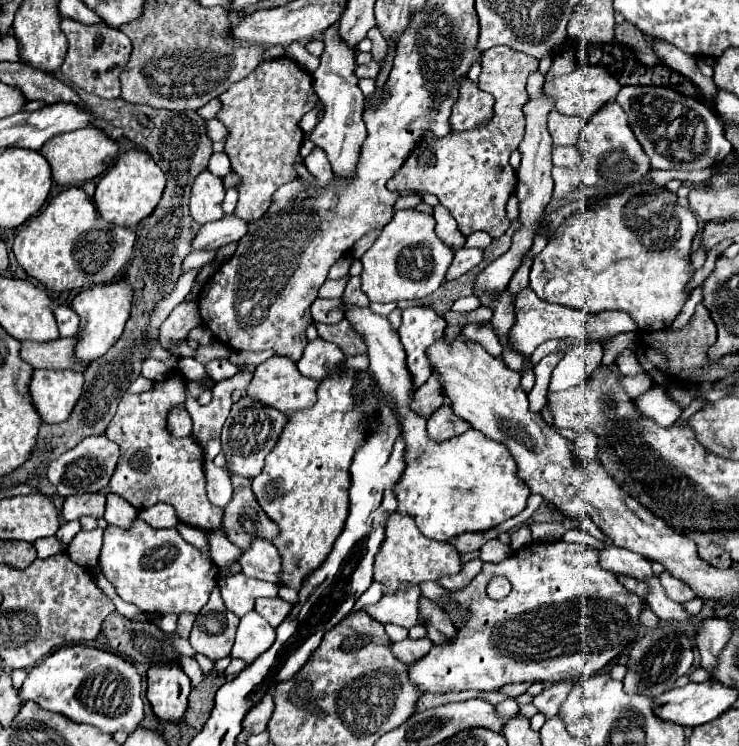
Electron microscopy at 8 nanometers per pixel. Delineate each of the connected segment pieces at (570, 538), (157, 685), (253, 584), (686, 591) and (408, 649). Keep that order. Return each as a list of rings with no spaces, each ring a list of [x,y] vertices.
[[[573,529],[573,531],[567,531],[567,533],[563,535],[563,541],[567,541],[567,543],[591,545],[591,547],[595,547],[595,549],[603,549],[603,547],[605,547],[605,543],[603,543],[603,541],[595,539],[593,535],[589,535],[589,533],[587,533],[587,531],[583,531],[583,529]]]
[[[149,667],[147,701],[159,723],[181,723],[187,709],[189,677],[181,667]]]
[[[237,573],[237,575],[231,575],[223,583],[221,597],[229,611],[233,611],[237,617],[243,617],[245,613],[249,613],[253,609],[255,599],[277,597],[277,591],[279,591],[279,587],[275,583],[249,579],[243,573]]]
[[[663,571],[663,573],[659,575],[659,579],[661,579],[661,583],[663,583],[667,595],[669,595],[671,599],[679,601],[679,603],[685,603],[685,601],[691,601],[691,599],[697,597],[695,591],[693,591],[687,583],[683,583],[683,581],[671,577],[667,571]]]
[[[425,637],[425,639],[417,639],[417,641],[405,639],[399,643],[393,643],[391,647],[393,647],[393,653],[399,661],[411,665],[411,663],[415,663],[415,659],[419,661],[421,657],[425,657],[429,653],[429,649],[433,647],[433,643],[431,643],[431,639]]]

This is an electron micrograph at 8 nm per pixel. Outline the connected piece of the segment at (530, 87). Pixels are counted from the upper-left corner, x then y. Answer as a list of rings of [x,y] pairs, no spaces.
[[[539,69],[533,71],[533,73],[529,75],[529,79],[527,79],[527,93],[529,93],[531,97],[537,97],[537,95],[541,93],[543,83],[545,83],[545,77],[539,73]]]

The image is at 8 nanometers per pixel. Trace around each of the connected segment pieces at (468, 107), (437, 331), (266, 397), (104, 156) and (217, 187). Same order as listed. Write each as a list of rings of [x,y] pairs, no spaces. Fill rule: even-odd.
[[[467,79],[461,85],[459,99],[451,113],[453,131],[469,131],[479,125],[487,125],[493,117],[493,103],[495,99],[491,95]]]
[[[409,307],[403,311],[399,337],[407,353],[407,369],[413,379],[413,389],[419,389],[429,377],[425,349],[445,333],[445,319],[429,307]]]
[[[275,355],[271,357],[269,361],[261,363],[257,369],[255,369],[255,375],[253,375],[253,381],[251,385],[247,387],[247,393],[253,395],[253,399],[259,399],[261,403],[267,403],[269,407],[275,407],[287,415],[295,413],[295,411],[301,411],[301,409],[307,409],[307,407],[313,407],[313,403],[317,401],[317,383],[303,377],[297,369],[297,365],[289,359],[289,357],[281,357],[281,355]]]
[[[81,127],[75,131],[67,131],[63,135],[55,135],[39,151],[51,165],[53,181],[59,185],[71,187],[71,185],[81,185],[85,181],[93,181],[95,177],[103,175],[109,169],[111,161],[115,159],[119,147],[115,141],[111,141],[107,135],[103,135],[103,131],[99,131],[95,127]]]
[[[203,171],[203,175],[195,179],[193,189],[191,189],[191,201],[189,201],[191,217],[199,225],[221,219],[223,217],[223,207],[221,207],[223,197],[225,197],[223,181],[211,175],[209,171]]]

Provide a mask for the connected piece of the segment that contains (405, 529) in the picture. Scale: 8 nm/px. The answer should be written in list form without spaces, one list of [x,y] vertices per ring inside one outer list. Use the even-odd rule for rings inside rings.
[[[395,513],[387,521],[387,539],[383,541],[383,547],[375,559],[375,581],[383,585],[383,593],[391,595],[399,589],[401,583],[413,583],[421,585],[425,581],[439,581],[445,575],[455,575],[463,567],[459,551],[451,543],[439,543],[433,539],[427,539],[419,527],[415,527],[415,521],[407,515]]]

